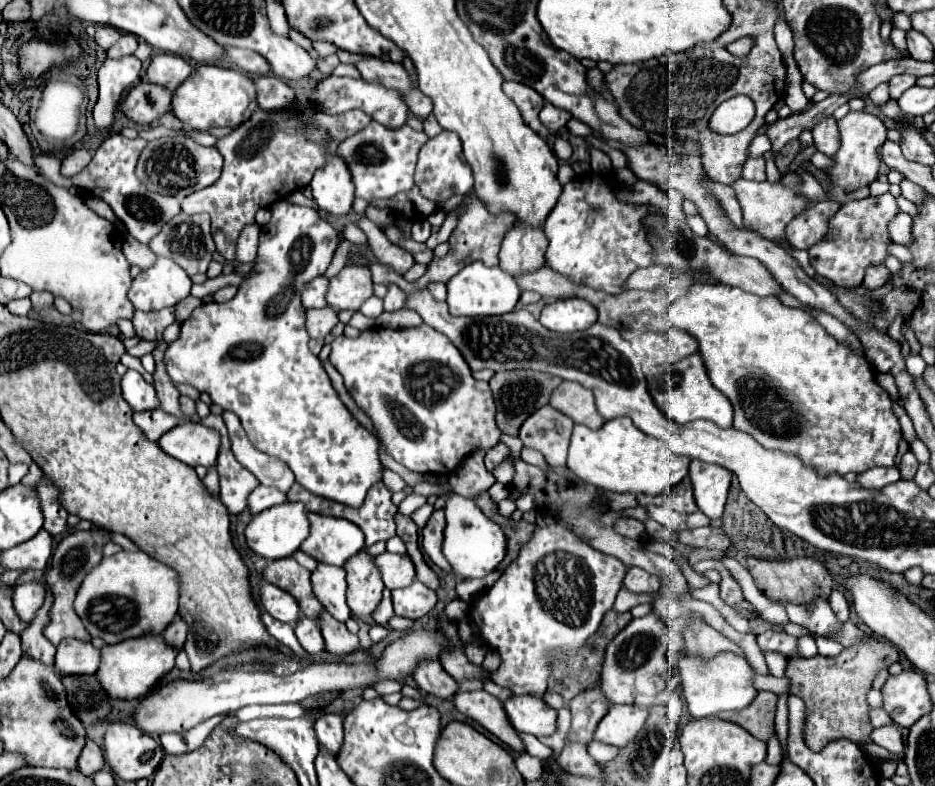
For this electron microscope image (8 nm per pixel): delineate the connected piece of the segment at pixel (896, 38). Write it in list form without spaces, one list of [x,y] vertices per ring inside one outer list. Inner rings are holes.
[[[893,28],[890,35],[891,41],[897,50],[900,52],[905,53],[906,56],[909,56],[907,51],[907,43],[906,43],[906,32],[898,29]]]

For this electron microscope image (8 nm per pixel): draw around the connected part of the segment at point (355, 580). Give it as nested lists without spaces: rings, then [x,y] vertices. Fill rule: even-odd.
[[[365,550],[351,556],[343,568],[347,572],[347,604],[353,616],[367,618],[381,602],[381,592],[385,588],[381,574],[373,562],[375,558]]]

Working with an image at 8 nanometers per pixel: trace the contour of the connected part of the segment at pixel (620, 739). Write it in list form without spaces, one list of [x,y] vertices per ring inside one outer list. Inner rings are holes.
[[[611,706],[595,730],[595,740],[623,748],[639,734],[647,720],[647,714],[647,708],[641,706]]]

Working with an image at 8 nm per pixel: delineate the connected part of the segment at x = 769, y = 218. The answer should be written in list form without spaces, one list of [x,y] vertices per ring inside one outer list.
[[[795,172],[785,174],[779,184],[771,184],[767,180],[765,182],[749,182],[749,180],[743,180],[743,178],[735,180],[731,184],[731,188],[735,190],[735,196],[737,196],[739,204],[741,204],[745,228],[755,230],[759,236],[763,236],[767,240],[773,240],[773,242],[783,240],[789,246],[789,242],[785,238],[785,226],[787,226],[787,222],[791,218],[801,214],[801,210],[805,210],[805,206],[809,204],[809,200],[805,200],[805,198],[801,198],[797,194],[799,186],[801,186],[801,180],[799,180],[799,176]]]

